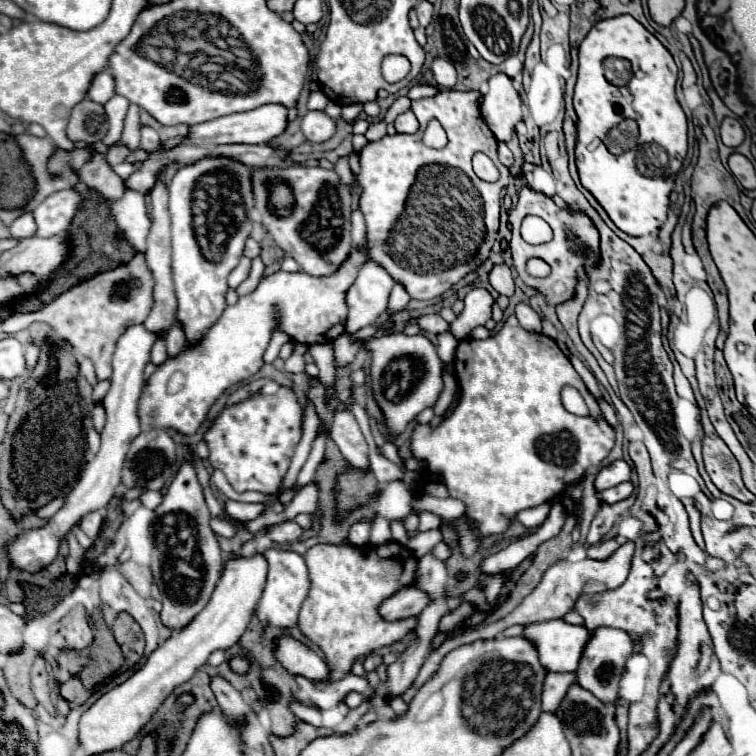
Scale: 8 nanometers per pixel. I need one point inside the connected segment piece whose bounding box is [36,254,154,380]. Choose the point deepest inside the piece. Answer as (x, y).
(91, 315)

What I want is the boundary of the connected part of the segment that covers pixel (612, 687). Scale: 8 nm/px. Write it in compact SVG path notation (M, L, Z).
M596 628L592 632L590 642L584 648L580 666L578 666L578 684L590 690L600 702L616 704L618 700L618 684L626 668L626 660L634 654L634 638L618 628Z

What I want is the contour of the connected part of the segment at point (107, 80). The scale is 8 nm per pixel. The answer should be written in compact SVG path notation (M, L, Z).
M106 70L98 72L94 76L94 82L90 82L90 90L86 96L98 104L106 104L114 96L114 78Z

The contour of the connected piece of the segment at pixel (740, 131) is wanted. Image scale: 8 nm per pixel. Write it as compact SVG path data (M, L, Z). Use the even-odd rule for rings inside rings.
M724 118L722 120L722 128L720 128L720 136L722 136L722 142L726 146L740 146L742 140L744 140L744 126L738 118Z

